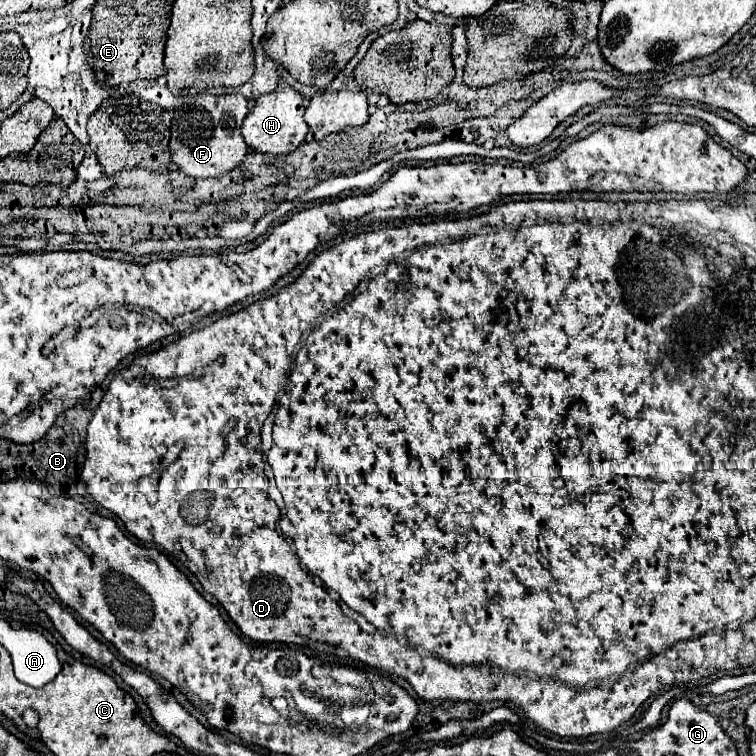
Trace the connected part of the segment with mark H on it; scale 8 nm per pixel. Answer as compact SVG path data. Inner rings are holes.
M280 78L278 86L274 92L264 94L256 100L252 112L244 118L242 124L242 138L248 144L250 150L254 152L268 152L268 154L288 154L296 150L306 134L308 134L308 124L304 122L304 98L300 92L296 92L290 84Z

